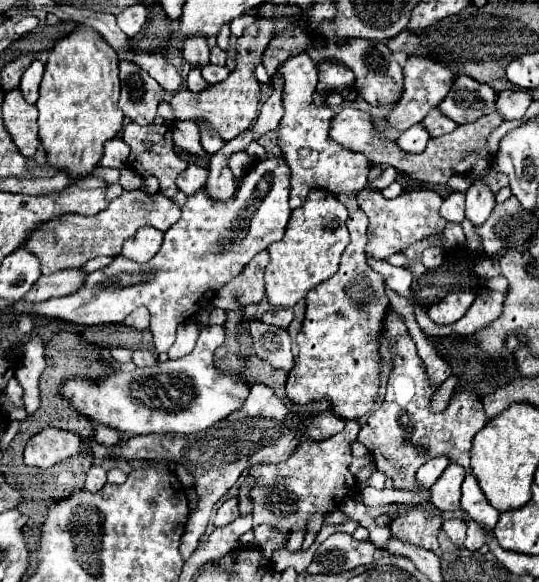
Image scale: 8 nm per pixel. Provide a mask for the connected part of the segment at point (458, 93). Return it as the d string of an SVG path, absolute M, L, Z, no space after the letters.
M458 76L448 96L436 110L440 110L458 124L466 124L484 114L492 114L494 100L496 92L488 84L480 84L468 76Z

